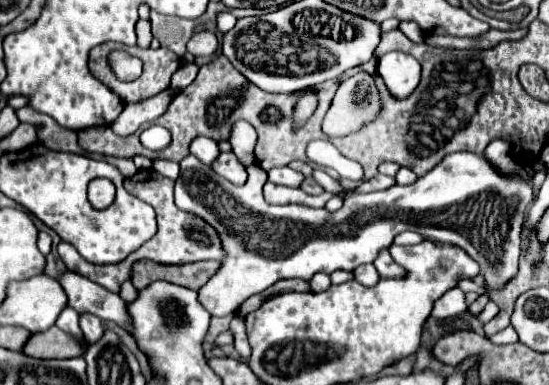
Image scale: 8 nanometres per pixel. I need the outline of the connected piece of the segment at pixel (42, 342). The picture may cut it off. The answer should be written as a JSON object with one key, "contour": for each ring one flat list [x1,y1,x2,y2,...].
{"contour":[[50,328,42,334,32,334,28,342,22,348,22,354,32,358,74,358,82,354,82,346,76,340,70,340,66,332,60,332,60,328]]}

